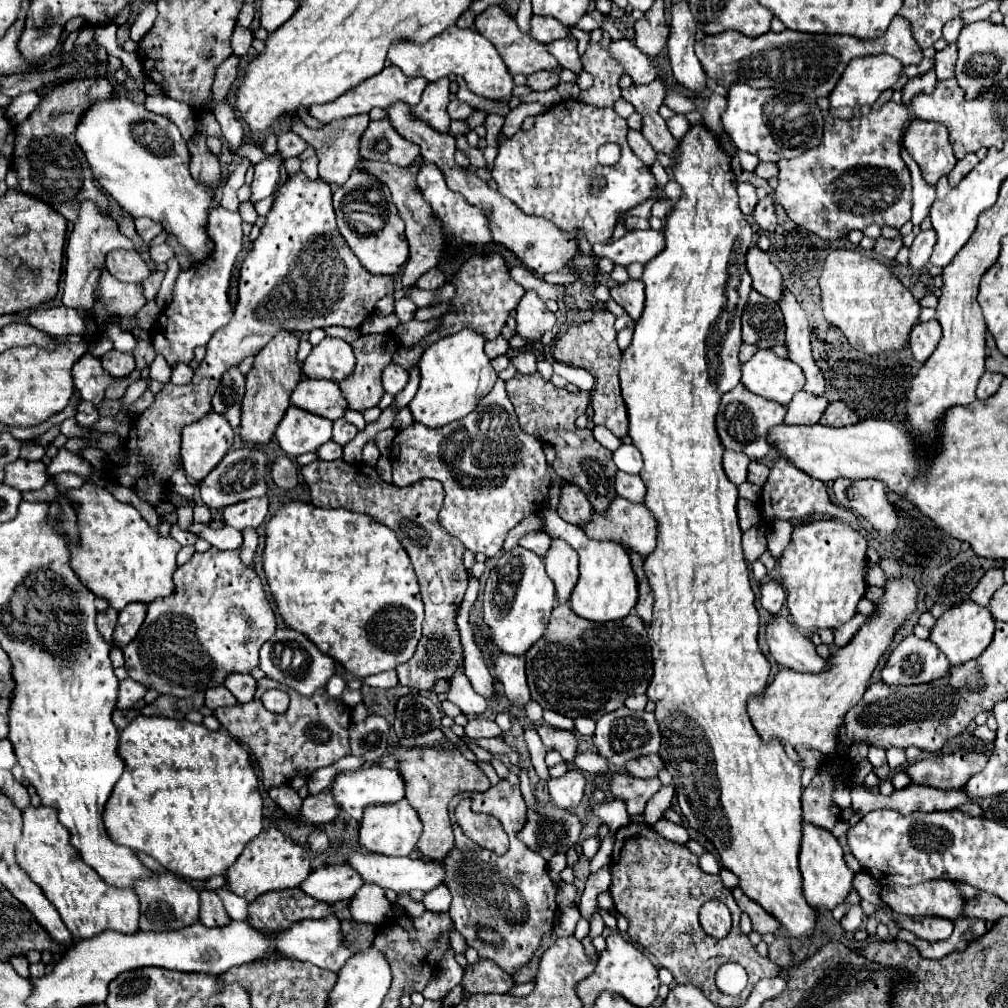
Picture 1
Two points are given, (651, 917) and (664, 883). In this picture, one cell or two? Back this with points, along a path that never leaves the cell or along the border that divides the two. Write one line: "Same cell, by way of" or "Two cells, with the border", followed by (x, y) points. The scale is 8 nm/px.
Same cell, by way of (656, 900)

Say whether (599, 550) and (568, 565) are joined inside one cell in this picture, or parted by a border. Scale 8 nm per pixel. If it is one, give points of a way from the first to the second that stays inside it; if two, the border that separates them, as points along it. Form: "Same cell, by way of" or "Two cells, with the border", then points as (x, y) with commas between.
Two cells, with the border (556, 538), (565, 541), (576, 553), (578, 553), (579, 557), (578, 584), (574, 587), (573, 593), (570, 597), (569, 604)

